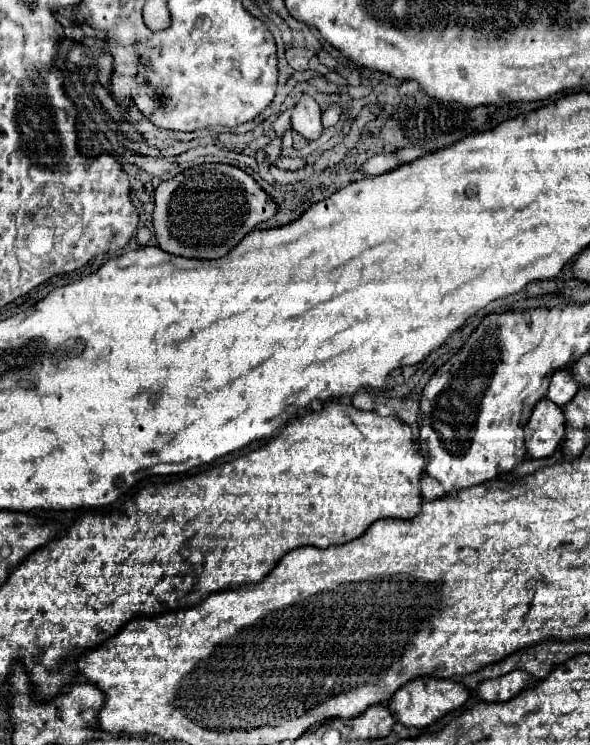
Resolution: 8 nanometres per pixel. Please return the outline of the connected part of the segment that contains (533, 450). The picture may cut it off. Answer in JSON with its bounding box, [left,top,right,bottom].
[524,398,564,458]

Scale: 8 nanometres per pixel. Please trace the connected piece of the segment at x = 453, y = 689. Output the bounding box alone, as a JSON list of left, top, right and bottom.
[388,680,470,728]

